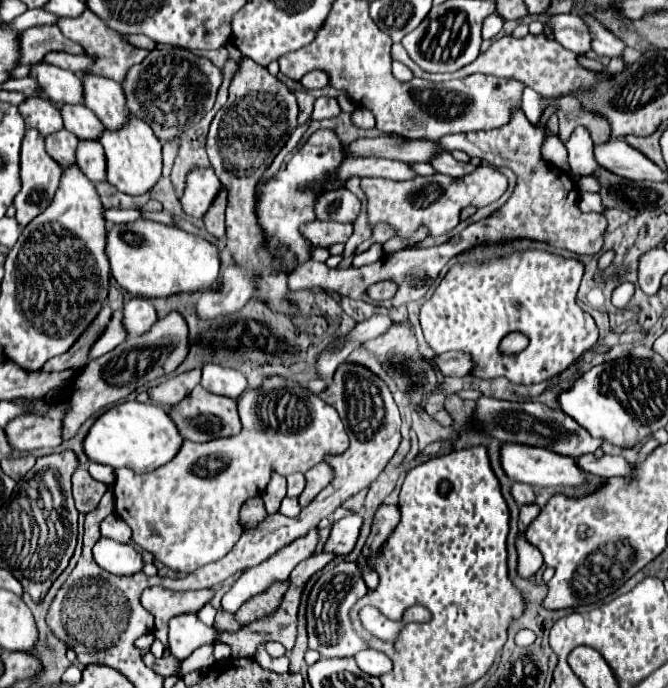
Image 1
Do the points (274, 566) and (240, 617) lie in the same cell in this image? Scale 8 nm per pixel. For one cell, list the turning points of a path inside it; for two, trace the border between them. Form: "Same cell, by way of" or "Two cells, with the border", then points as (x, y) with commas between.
Two cells, with the border (233, 613), (237, 612), (247, 599), (265, 591), (271, 583), (288, 580)

